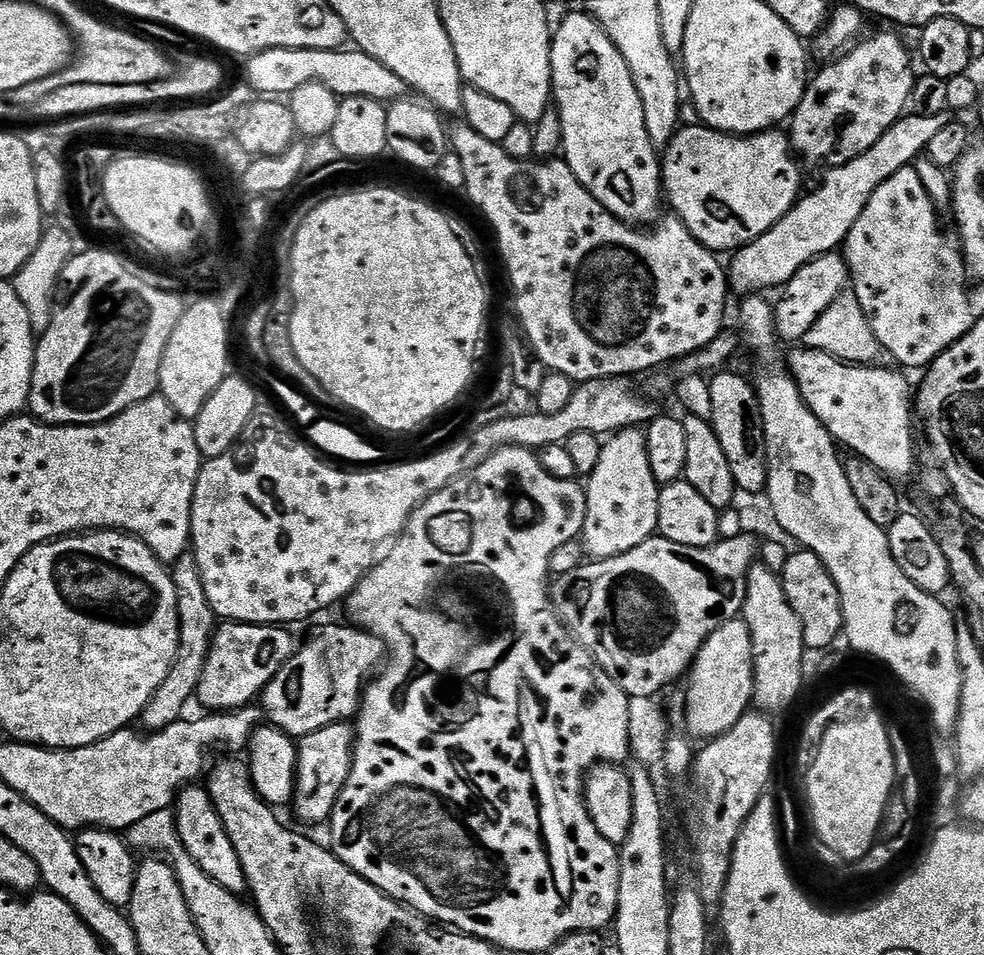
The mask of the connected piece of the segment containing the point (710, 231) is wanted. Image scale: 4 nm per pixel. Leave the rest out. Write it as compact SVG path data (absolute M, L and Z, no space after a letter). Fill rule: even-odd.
M699 122L676 129L674 138L662 152L662 192L672 203L671 211L711 252L735 253L745 248L754 238L766 234L796 205L802 195L800 189L801 165L793 155L792 141L787 131L755 132L752 136L732 136Z

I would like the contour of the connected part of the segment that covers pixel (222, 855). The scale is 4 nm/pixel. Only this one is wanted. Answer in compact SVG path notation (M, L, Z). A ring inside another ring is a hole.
M185 786L180 789L174 801L174 815L178 838L182 838L182 846L186 846L186 854L218 882L226 890L237 894L248 892L246 874L242 870L242 862L238 862L238 850L234 850L234 842L230 842L230 834L226 834L226 826L222 826L222 818L218 818L218 810L208 796L204 786Z

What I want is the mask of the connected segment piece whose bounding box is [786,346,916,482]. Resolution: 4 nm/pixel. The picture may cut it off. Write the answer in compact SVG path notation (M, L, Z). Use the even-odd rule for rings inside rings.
M796 346L786 359L787 371L791 372L806 406L826 426L837 445L844 444L849 453L866 458L878 470L893 481L901 482L916 468L916 448L912 445L912 416L914 406L914 388L908 385L903 371L892 368L876 368L867 364L847 364L844 360L834 358L822 350L807 346Z

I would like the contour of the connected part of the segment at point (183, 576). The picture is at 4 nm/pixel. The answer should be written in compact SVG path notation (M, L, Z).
M191 551L184 552L176 560L176 563L171 565L170 571L174 590L178 594L180 645L172 669L166 674L166 678L158 686L158 690L152 695L148 705L144 707L142 713L143 731L148 734L161 732L166 726L176 723L185 715L184 707L190 702L193 703L196 686L200 681L200 674L204 669L204 663L212 645L212 638L218 627L216 611L210 606L210 598L206 598L206 590L202 590L202 578L198 574L198 566Z

